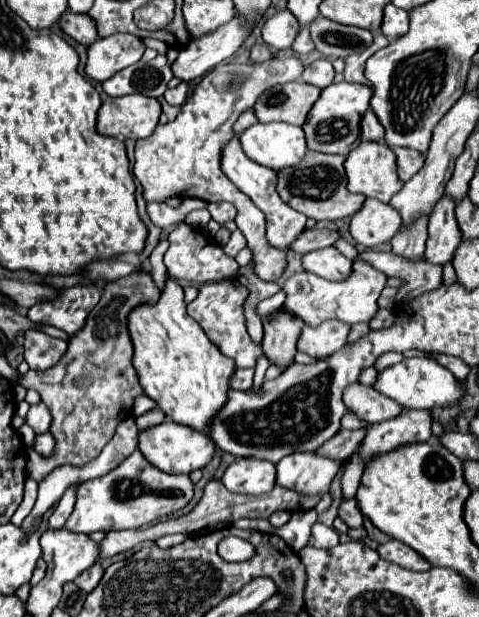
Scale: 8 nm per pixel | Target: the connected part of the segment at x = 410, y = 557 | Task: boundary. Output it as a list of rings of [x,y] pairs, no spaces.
[[[388,540],[386,544],[380,544],[376,552],[380,554],[382,560],[398,564],[406,570],[428,570],[430,568],[430,564],[418,552],[414,552],[410,546],[398,540]]]

